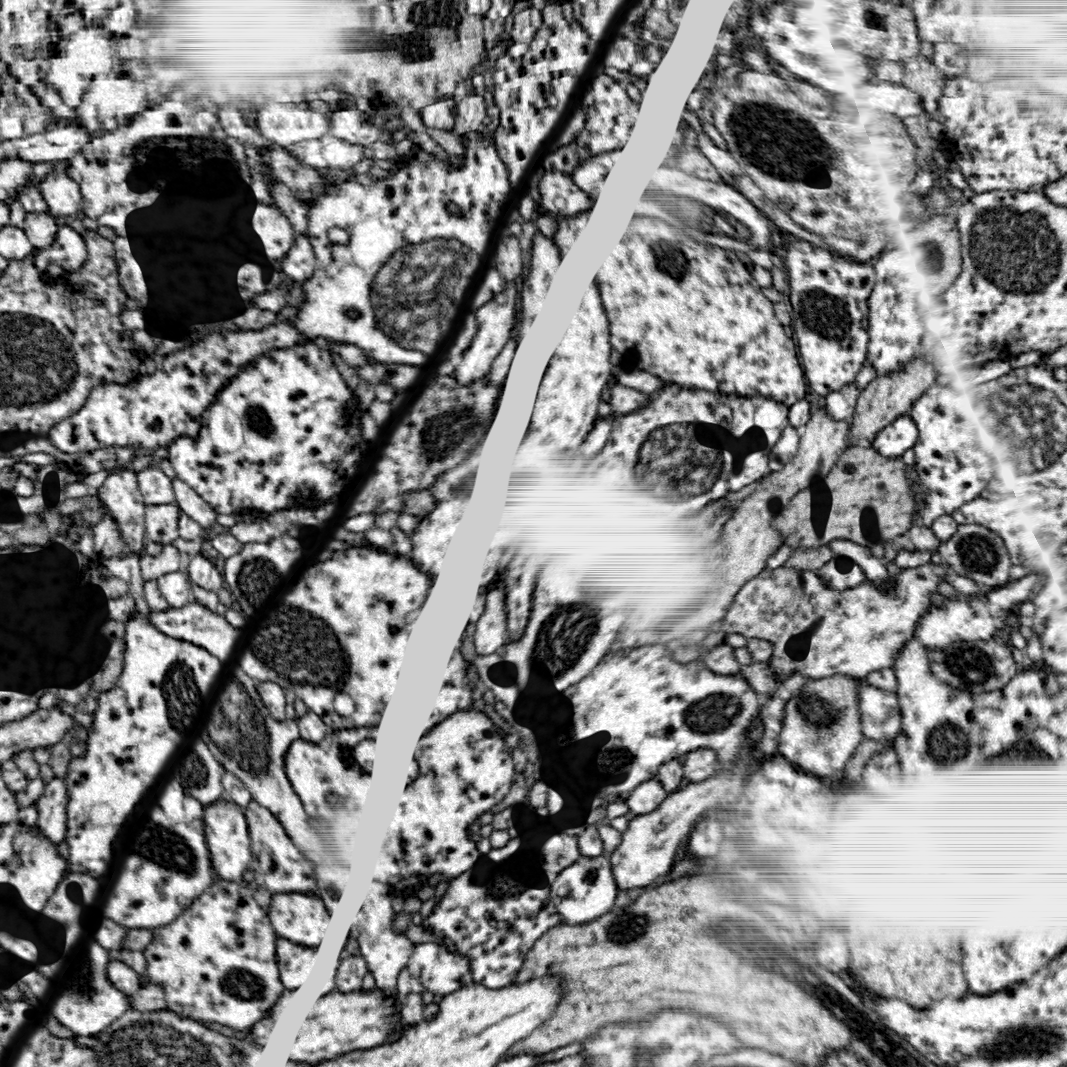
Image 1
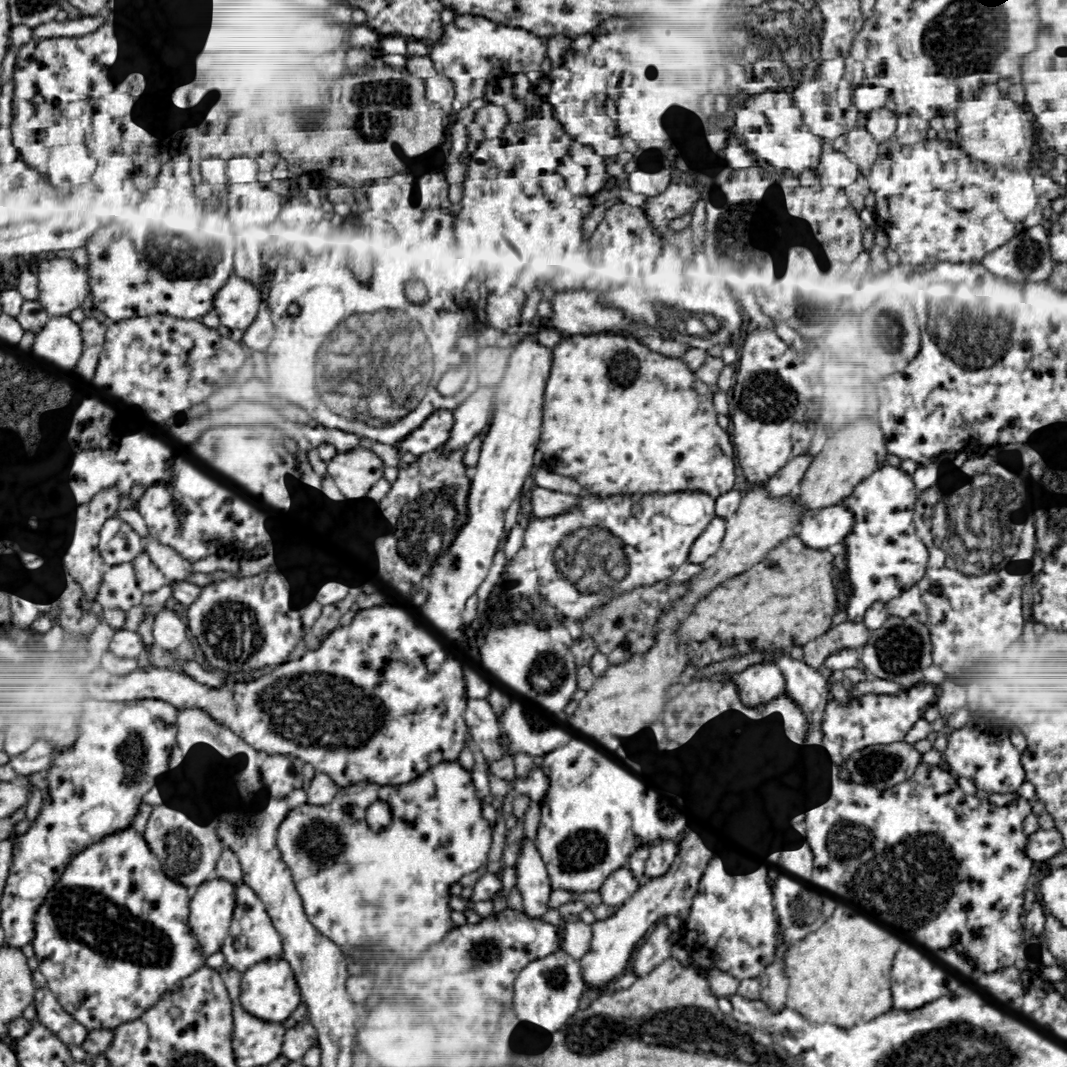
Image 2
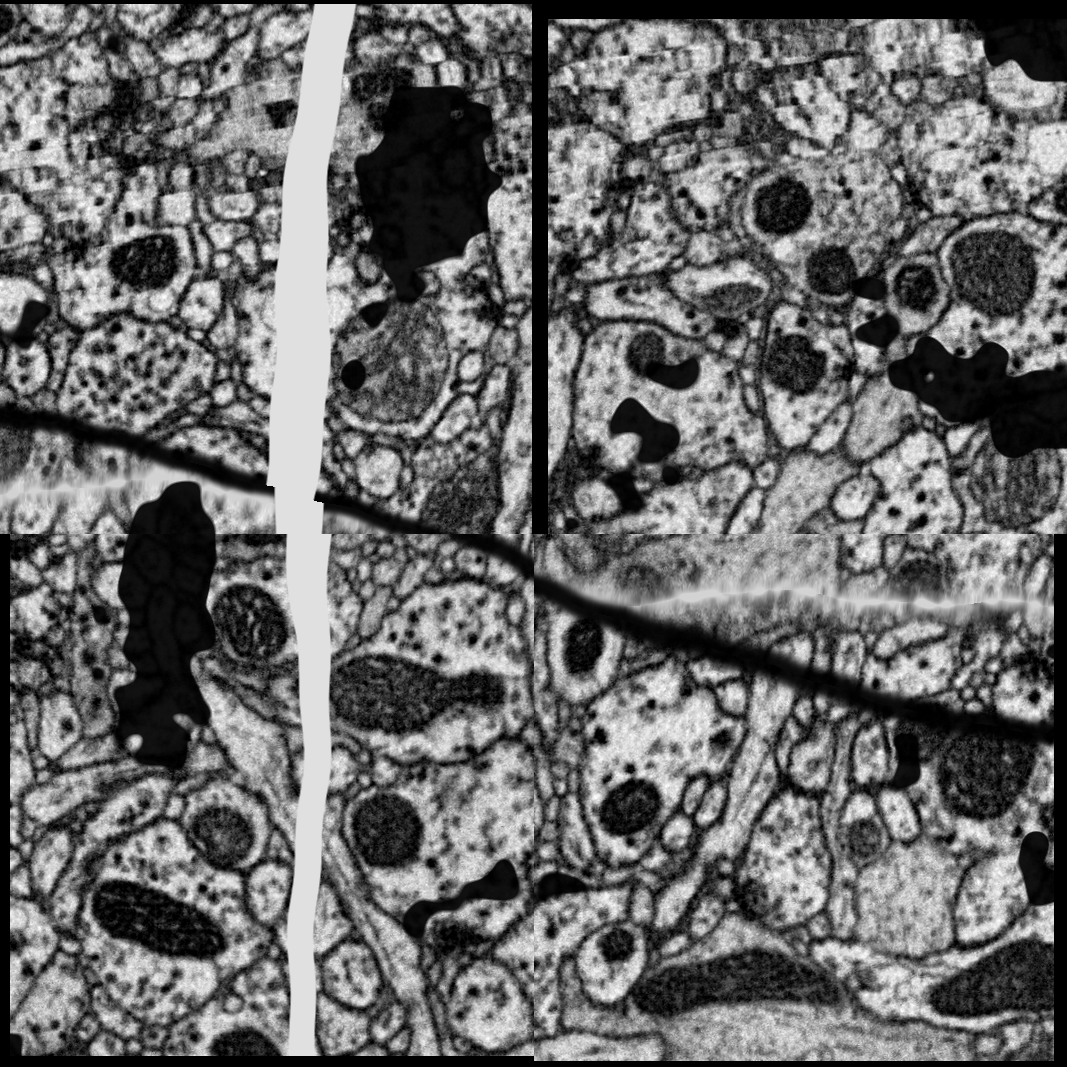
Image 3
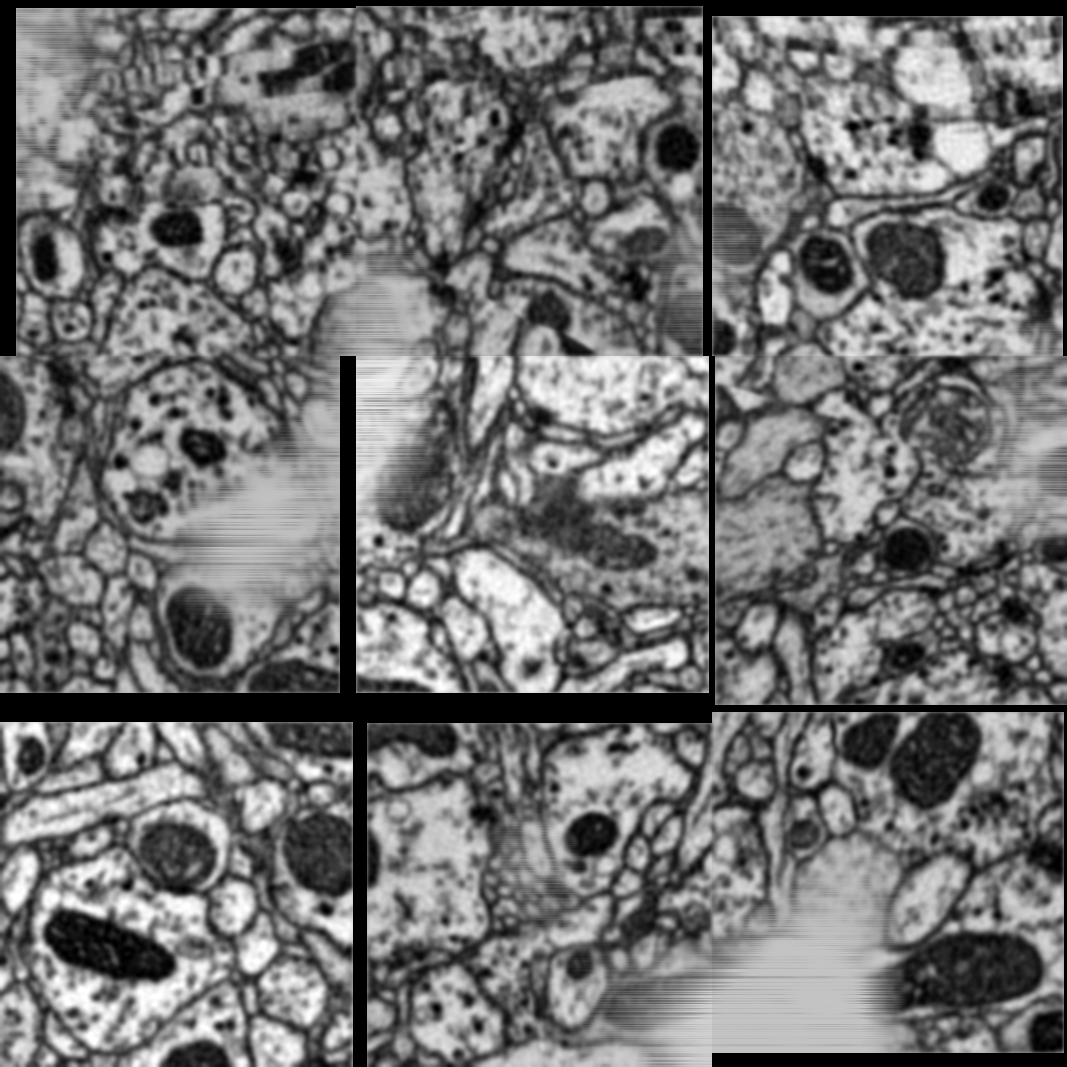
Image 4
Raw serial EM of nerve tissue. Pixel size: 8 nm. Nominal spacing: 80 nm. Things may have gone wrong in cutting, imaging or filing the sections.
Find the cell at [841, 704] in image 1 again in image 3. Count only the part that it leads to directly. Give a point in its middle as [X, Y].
[810, 765]

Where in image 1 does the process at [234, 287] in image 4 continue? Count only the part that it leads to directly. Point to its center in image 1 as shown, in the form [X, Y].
[265, 230]

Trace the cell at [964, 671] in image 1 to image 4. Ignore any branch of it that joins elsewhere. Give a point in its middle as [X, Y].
[911, 653]

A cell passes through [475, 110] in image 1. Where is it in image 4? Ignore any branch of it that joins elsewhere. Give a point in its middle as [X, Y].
[388, 122]

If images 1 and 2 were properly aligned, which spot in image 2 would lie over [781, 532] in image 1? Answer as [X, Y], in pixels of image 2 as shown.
[703, 635]

